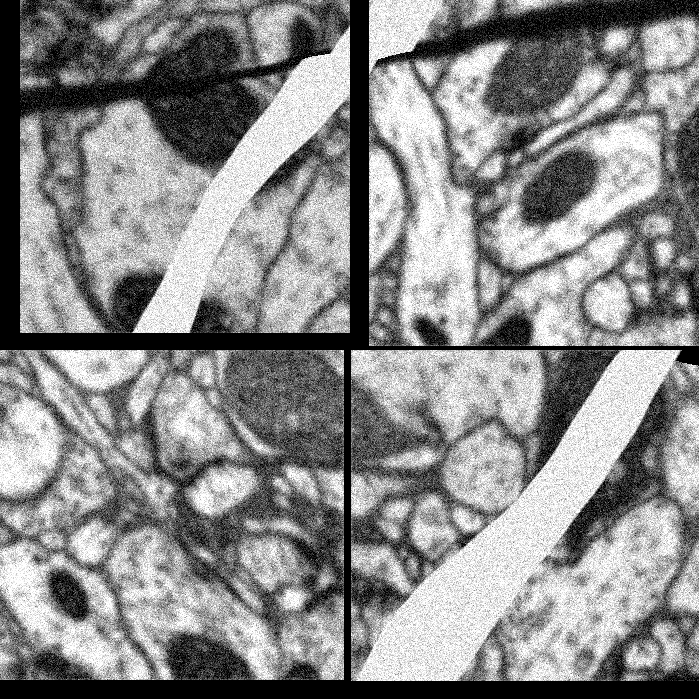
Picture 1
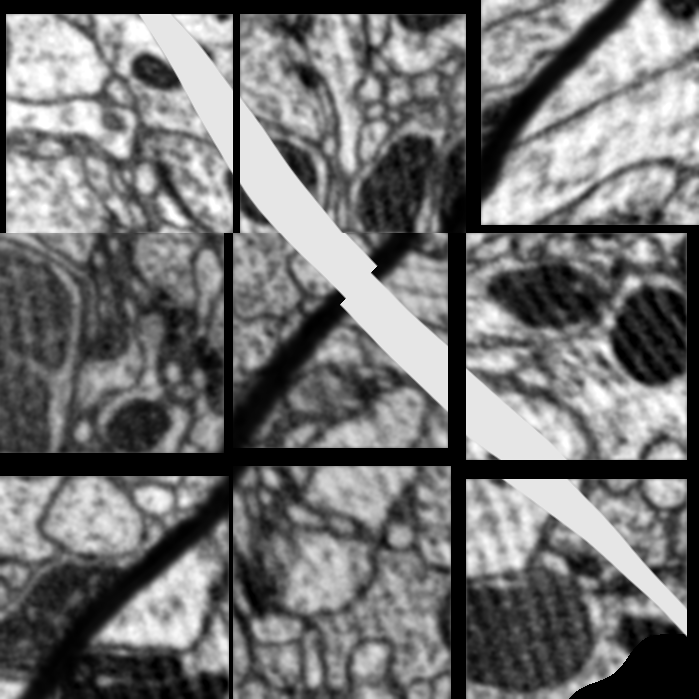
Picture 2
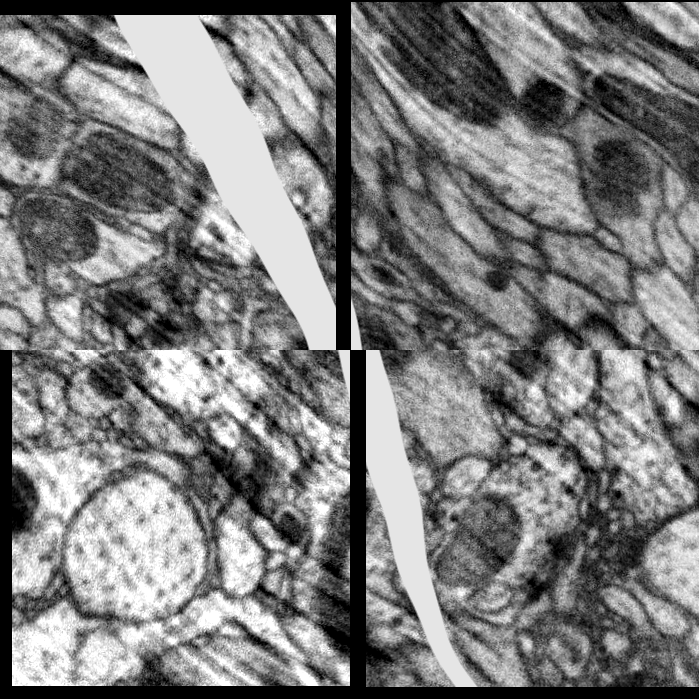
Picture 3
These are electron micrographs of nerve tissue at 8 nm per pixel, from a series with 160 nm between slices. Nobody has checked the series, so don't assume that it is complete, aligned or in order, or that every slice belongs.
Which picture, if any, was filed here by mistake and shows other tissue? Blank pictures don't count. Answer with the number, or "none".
3

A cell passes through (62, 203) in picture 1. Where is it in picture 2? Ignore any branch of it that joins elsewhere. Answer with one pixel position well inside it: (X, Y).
(504, 48)

